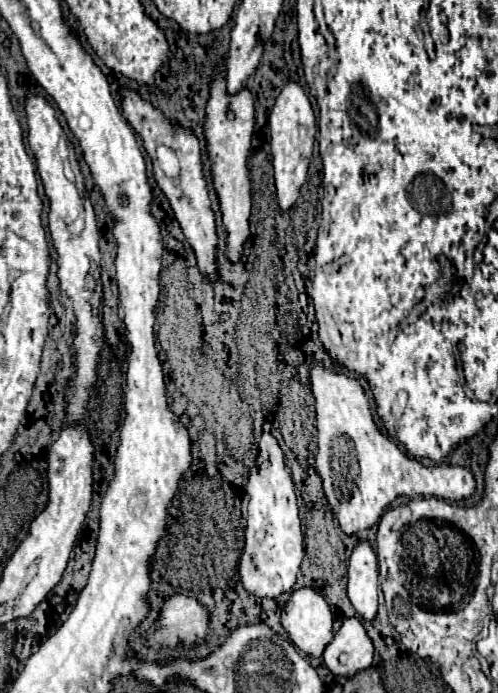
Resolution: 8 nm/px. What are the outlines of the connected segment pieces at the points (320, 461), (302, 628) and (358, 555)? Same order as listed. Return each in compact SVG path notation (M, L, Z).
M315 361L311 367L311 389L317 409L317 473L323 481L325 499L331 505L345 535L373 527L397 497L439 497L445 501L467 501L477 483L471 471L453 465L427 467L405 457L397 443L383 435L373 421L367 395L357 379L335 373Z
M311 587L297 589L291 593L289 601L283 607L283 629L289 633L291 643L311 657L321 657L325 647L333 639L333 611L329 609L327 601Z
M359 541L351 553L349 561L349 587L347 595L357 615L373 623L377 615L377 599L379 599L379 571L377 571L377 555L367 545L367 541Z

